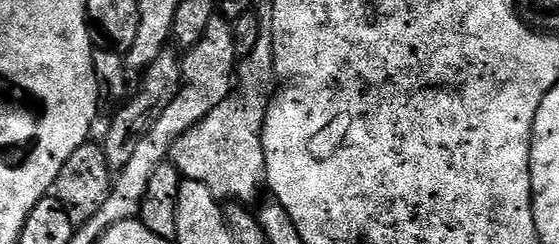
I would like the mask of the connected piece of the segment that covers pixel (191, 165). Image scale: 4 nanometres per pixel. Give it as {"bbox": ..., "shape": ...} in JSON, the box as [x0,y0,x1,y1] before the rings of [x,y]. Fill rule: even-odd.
{"bbox":[170,28,276,204],"shape":[[[264,28],[258,36],[258,48],[254,48],[254,52],[239,59],[238,81],[232,93],[226,100],[222,100],[222,104],[218,104],[218,108],[214,108],[214,112],[210,112],[210,116],[194,124],[194,128],[190,128],[190,132],[186,132],[174,144],[170,160],[178,168],[181,179],[206,184],[206,188],[210,188],[210,192],[218,200],[235,200],[241,204],[252,204],[252,201],[255,203],[261,197],[260,189],[265,189],[266,186],[266,156],[262,148],[262,132],[268,107],[274,98],[275,82],[276,65],[272,31]]]}

